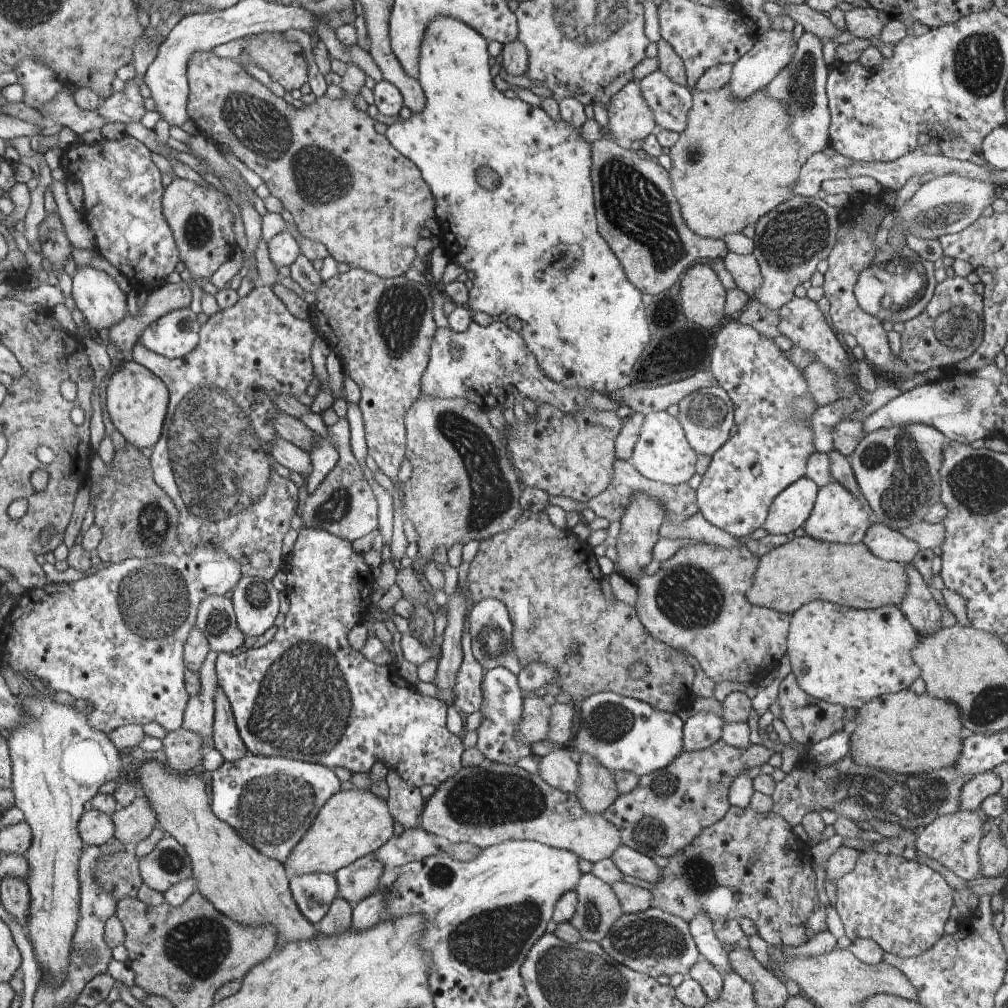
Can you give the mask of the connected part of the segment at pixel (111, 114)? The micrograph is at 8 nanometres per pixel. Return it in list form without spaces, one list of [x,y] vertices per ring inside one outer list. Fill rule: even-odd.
[[[134,77],[125,82],[124,90],[104,99],[97,111],[109,123],[139,122],[147,113],[144,99]]]

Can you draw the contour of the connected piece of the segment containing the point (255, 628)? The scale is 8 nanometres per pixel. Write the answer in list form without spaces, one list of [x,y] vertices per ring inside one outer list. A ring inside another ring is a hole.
[[[244,574],[233,588],[233,609],[237,625],[245,636],[260,636],[274,624],[280,612],[279,590],[273,582]]]

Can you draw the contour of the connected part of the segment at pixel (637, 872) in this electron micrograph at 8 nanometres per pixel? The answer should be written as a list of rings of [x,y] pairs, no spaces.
[[[622,844],[612,858],[625,875],[647,880],[652,884],[662,876],[662,868],[656,865],[653,857],[632,850],[625,844]]]

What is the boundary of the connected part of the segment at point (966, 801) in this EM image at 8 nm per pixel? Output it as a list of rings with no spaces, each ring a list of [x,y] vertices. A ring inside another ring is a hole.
[[[986,771],[974,776],[963,787],[959,796],[959,810],[977,809],[988,795],[998,793],[1001,787],[1000,776],[994,771]]]

